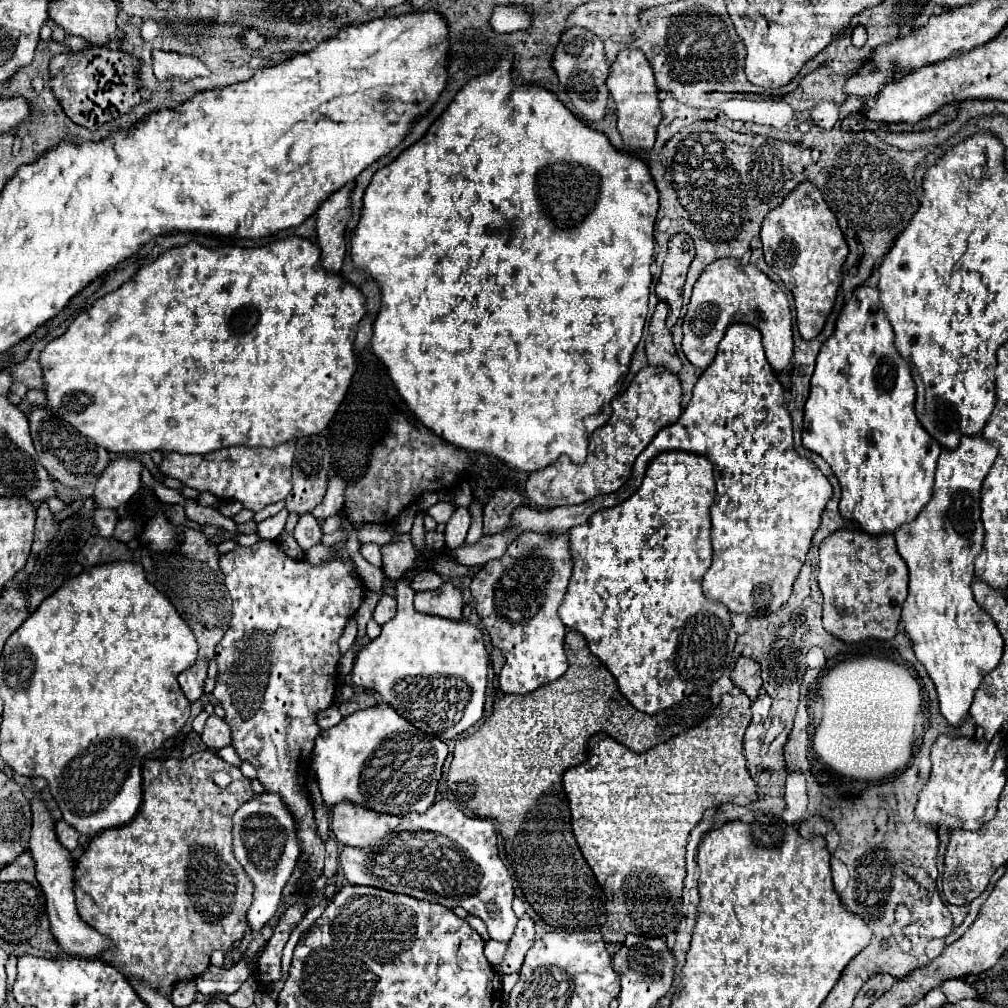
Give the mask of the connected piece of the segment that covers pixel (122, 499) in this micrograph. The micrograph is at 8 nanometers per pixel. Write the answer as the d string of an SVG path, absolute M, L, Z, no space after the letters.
M115 460L111 462L101 478L97 480L93 500L99 508L119 508L129 502L129 498L141 486L141 464L135 460Z

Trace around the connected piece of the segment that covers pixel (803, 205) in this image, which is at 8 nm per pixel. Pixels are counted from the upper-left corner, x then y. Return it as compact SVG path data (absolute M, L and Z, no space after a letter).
M799 184L777 210L771 210L761 226L761 242L767 266L783 280L795 298L797 328L803 340L813 340L835 304L837 290L843 282L843 264L849 248L837 218L825 204L821 192L809 184Z

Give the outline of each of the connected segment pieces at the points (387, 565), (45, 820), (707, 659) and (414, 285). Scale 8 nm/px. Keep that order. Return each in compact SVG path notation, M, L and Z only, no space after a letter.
M397 534L395 540L383 546L381 554L383 554L383 572L389 580L401 578L417 564L417 548L411 540L411 534Z
M37 796L31 804L33 810L33 832L29 840L29 852L37 864L37 880L43 888L43 894L47 898L47 912L49 912L49 922L51 930L61 944L61 948L69 956L81 956L81 958L97 958L101 950L109 946L109 940L97 934L93 928L89 928L85 922L81 922L77 908L75 908L75 896L73 896L73 866L75 860L73 856L59 844L55 830L53 830L53 820L43 804L43 800Z
M661 452L649 462L643 484L633 496L629 496L625 502L621 502L613 508L603 508L603 510L595 512L585 524L569 530L573 574L571 574L571 582L569 582L565 600L559 606L559 618L569 630L575 630L575 632L585 636L585 640L589 644L589 650L615 676L621 694L625 694L625 698L637 710L641 710L645 714L655 714L659 710L665 710L665 708L681 702L689 694L701 690L703 686L711 686L725 672L725 668L729 666L731 656L733 656L733 646L735 646L737 634L731 626L729 610L725 606L717 604L717 602L707 600L703 596L703 590L701 590L703 576L711 566L711 538L709 538L711 518L709 518L709 510L711 510L713 500L715 500L715 478L713 478L713 464L707 458L703 458L701 454L693 454L693 452Z
M505 50L503 56L505 58L493 68L493 72L469 80L469 84L455 94L453 102L431 124L431 128L427 130L427 134L419 142L415 142L407 150L403 150L389 166L381 168L373 176L373 180L367 186L365 196L363 196L363 206L361 206L359 222L357 222L357 226L355 226L353 234L351 234L351 258L353 258L355 268L369 272L369 276L381 288L381 308L379 308L377 320L373 324L371 348L373 348L373 354L385 364L385 368L389 372L389 378L393 380L397 392L405 400L407 408L415 414L415 418L421 424L425 424L433 434L437 434L445 442L453 444L455 448L465 450L469 456L473 456L473 454L477 454L477 456L491 456L491 458L497 458L497 460L505 462L515 472L537 472L537 470L553 464L555 460L559 460L559 456L569 456L573 464L585 462L587 444L589 444L589 438L591 438L593 430L605 426L607 420L609 420L609 416L611 416L611 400L618 394L619 388L617 388L617 384L619 384L619 380L623 380L623 376L629 372L631 356L633 356L633 352L635 352L635 348L637 348L637 344L641 340L641 332L643 332L643 326L645 326L645 320L647 320L647 298L649 298L649 286L651 286L649 266L651 266L651 256L653 256L653 246L655 246L653 224L655 224L655 218L657 218L659 198L657 198L657 188L655 188L653 178L649 174L649 168L647 168L647 164L643 162L643 159L631 156L631 154L617 152L609 144L609 140L607 140L605 134L601 134L601 132L589 128L587 124L583 124L581 120L577 120L563 106L563 102L559 102L555 98L555 94L551 94L551 92L547 92L547 90L543 90L539 86L527 86L527 90L515 88L513 82L511 82L511 62L513 62L513 56L511 56L509 50Z

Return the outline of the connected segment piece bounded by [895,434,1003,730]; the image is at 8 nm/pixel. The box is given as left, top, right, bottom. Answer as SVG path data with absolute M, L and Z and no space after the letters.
M963 436L955 450L943 450L937 462L935 488L931 502L921 510L915 522L901 526L895 532L895 542L901 558L909 568L909 596L903 604L901 622L913 644L917 660L925 666L929 678L935 682L939 696L939 710L955 730L969 714L969 706L975 690L979 688L985 674L999 664L1003 656L1003 638L993 622L993 618L979 608L973 598L973 560L983 546L983 524L979 518L981 484L989 474L997 458L997 446L983 440L983 436Z

